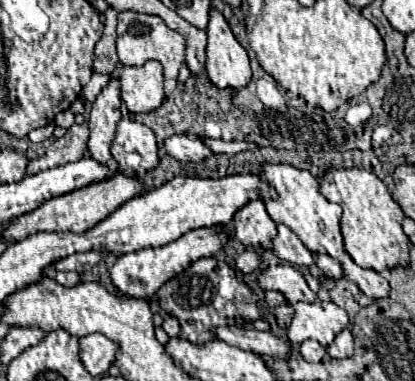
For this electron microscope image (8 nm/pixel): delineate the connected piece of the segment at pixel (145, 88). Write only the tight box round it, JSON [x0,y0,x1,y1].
[121,61,163,113]

